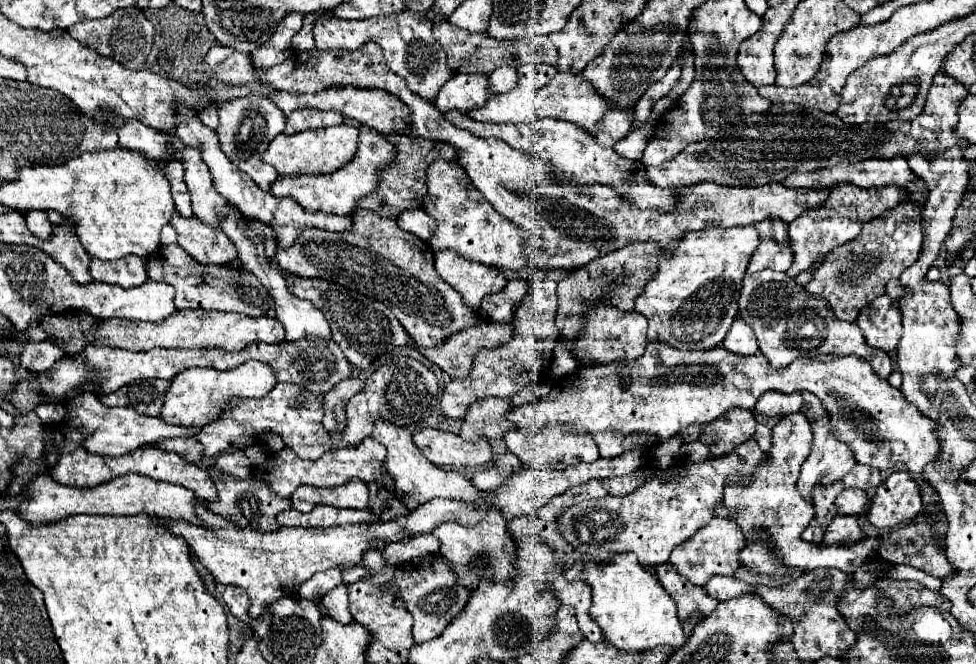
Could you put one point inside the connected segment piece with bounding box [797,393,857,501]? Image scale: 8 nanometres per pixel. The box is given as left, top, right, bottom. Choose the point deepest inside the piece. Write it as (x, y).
(829, 460)

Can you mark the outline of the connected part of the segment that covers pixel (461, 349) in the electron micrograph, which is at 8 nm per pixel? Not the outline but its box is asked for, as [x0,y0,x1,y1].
[425,321,509,377]

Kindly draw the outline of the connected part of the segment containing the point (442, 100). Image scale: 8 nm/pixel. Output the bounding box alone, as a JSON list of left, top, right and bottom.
[435,73,495,111]

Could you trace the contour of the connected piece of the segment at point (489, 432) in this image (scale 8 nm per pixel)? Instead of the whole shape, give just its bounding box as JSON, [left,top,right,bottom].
[461,397,515,441]

